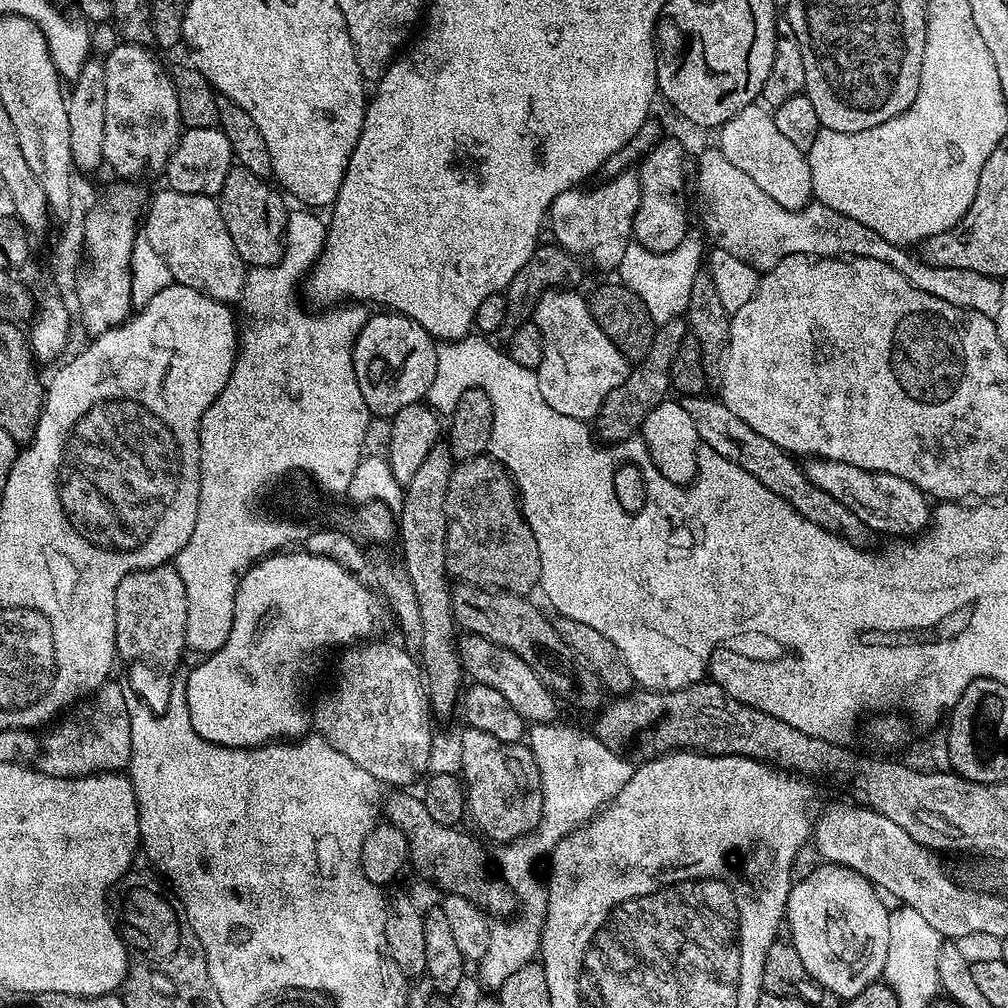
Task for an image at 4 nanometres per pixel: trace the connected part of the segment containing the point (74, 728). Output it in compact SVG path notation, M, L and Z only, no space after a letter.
M109 682L102 685L79 707L57 719L48 730L42 736L40 745L38 768L41 772L51 776L91 776L98 772L124 770L129 767L132 759L130 716L119 683Z

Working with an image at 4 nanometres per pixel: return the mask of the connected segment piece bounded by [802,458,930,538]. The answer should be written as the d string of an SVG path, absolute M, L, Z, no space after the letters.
M808 458L802 464L806 478L818 486L818 490L826 490L830 498L838 498L846 510L858 514L863 524L867 524L873 533L889 532L892 538L912 538L923 533L930 524L929 497L915 488L906 478L898 478L885 472L871 472L858 466L850 466L837 460Z

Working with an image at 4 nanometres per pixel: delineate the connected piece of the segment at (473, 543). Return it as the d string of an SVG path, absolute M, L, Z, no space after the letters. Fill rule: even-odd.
M491 455L476 456L473 460L461 460L453 467L445 498L446 526L448 527L447 569L460 582L485 590L512 592L515 596L527 597L531 588L540 582L542 558L538 554L538 542L530 530L523 512L515 483L508 472L492 459Z

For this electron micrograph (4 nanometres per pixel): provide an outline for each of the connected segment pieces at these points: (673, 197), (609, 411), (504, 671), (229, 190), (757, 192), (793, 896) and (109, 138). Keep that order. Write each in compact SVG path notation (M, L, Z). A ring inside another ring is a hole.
M665 135L656 141L648 155L638 164L640 201L634 218L635 243L651 252L669 252L684 240L688 224L688 188L684 185L684 144Z
M680 318L657 327L647 354L635 361L634 367L629 371L626 382L622 382L622 386L610 390L606 402L602 402L600 413L594 418L594 428L601 441L624 442L631 437L628 436L631 432L639 433L643 429L646 414L654 410L654 406L662 403L669 395L668 371L674 362L674 354L678 354L678 346L682 346L684 337L689 335L689 332L687 323Z
M464 634L459 637L458 649L460 660L463 664L463 671L478 684L489 684L494 686L510 702L510 706L519 714L525 722L540 724L551 724L557 719L556 704L558 697L540 681L538 674L522 662L510 650L502 646L492 644L482 636Z
M233 166L230 174L226 174L226 182L222 182L222 190L218 197L226 230L230 230L230 238L234 238L234 250L238 250L248 268L274 266L284 253L284 231L290 208L289 205L284 205L285 197L268 183L265 177L250 174L250 170Z
M712 146L701 154L700 165L696 168L696 184L700 187L701 198L708 203L704 212L707 239L715 247L734 254L734 258L748 261L757 270L765 267L764 252L772 262L787 256L861 256L884 262L886 238L882 238L882 234L874 234L870 226L862 226L862 222L854 222L854 218L846 218L846 214L838 214L838 210L819 202L810 202L798 209L780 206L766 194L766 190L754 186L751 178L743 170L738 170L730 158L723 156L719 147Z
M841 864L819 865L805 880L797 879L788 895L786 928L792 931L790 942L798 950L798 958L810 970L810 974L822 987L830 990L841 1001L854 998L866 986L877 983L884 975L884 963L890 946L889 910L883 905L882 898L875 884L852 868Z
M119 42L109 50L108 56L103 57L104 69L106 70L106 130L102 130L102 150L104 151L104 164L112 167L120 178L140 178L143 172L148 172L151 168L163 169L168 162L168 155L176 148L176 141L182 135L182 125L180 123L180 115L178 114L178 94L174 90L174 82L172 81L169 69L164 69L164 64L151 51L151 47L142 44L129 44L127 42Z

